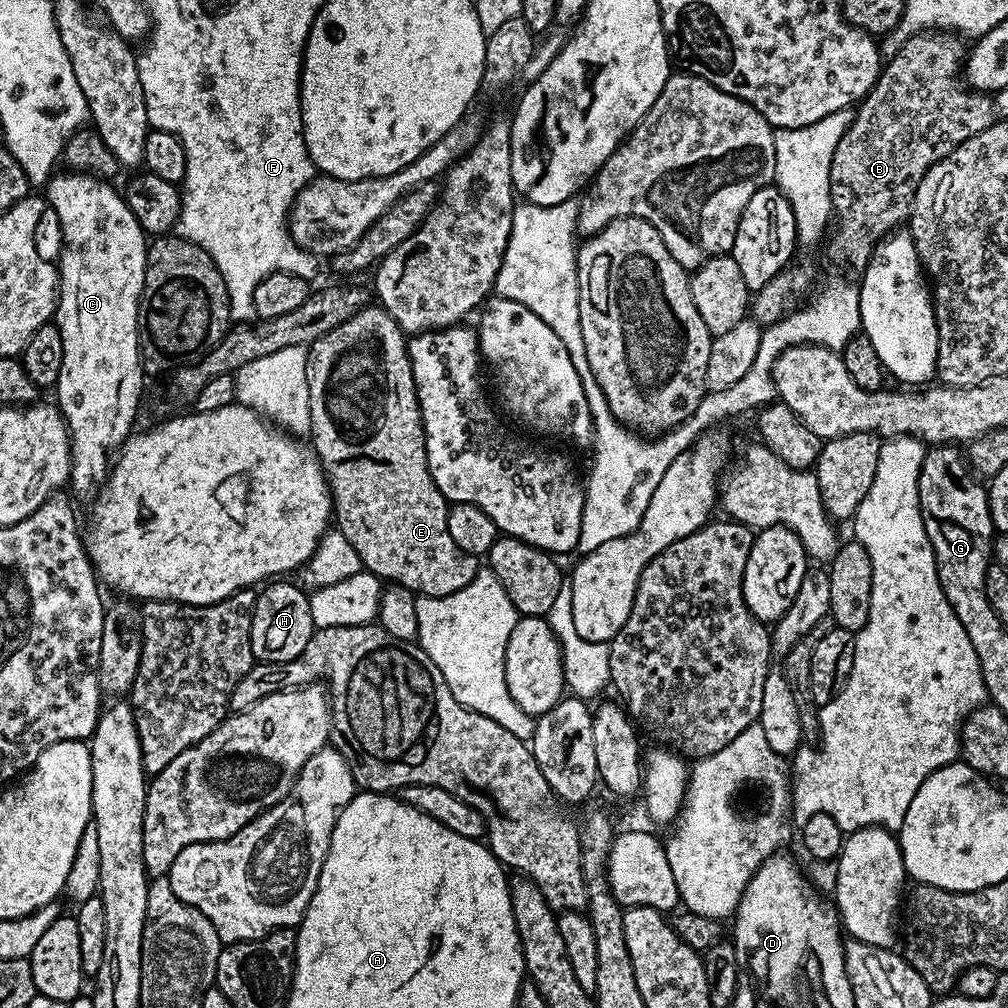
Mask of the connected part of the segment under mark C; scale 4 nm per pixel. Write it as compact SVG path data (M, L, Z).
M57 171L46 184L46 189L48 188L46 204L51 215L52 212L56 215L56 220L60 223L60 236L64 239L64 249L60 252L60 260L58 259L58 295L54 313L56 329L62 334L62 370L58 370L58 378L54 385L54 393L56 392L54 400L60 409L60 413L64 416L64 421L68 423L68 439L72 442L70 488L73 488L76 492L93 491L92 493L95 493L107 481L114 457L118 450L123 448L125 440L133 431L132 423L136 420L136 411L140 408L140 395L144 392L146 373L140 359L140 295L144 289L144 272L148 268L146 266L148 244L146 243L146 233L140 229L140 224L134 218L132 211L128 209L128 203L124 201L123 195L119 191L115 192L108 185L111 183L107 179L89 176L86 172L63 171Z

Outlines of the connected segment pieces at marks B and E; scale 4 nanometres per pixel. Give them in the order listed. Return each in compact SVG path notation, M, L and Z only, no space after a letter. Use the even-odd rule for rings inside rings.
M925 30L908 37L887 57L876 85L859 101L852 125L846 134L842 134L842 142L838 142L830 162L830 194L835 227L831 229L826 245L828 256L834 263L857 270L867 268L872 252L881 239L899 229L903 220L905 223L909 219L912 199L916 197L926 170L949 156L962 142L974 138L974 134L993 124L992 96L962 83L962 69L966 63L966 44L964 48L963 43L965 41L959 35L943 30Z
M369 306L364 308L354 318L346 318L342 326L334 326L322 338L315 340L308 348L308 361L306 362L306 386L310 394L310 437L312 436L311 451L320 462L324 470L324 479L328 482L328 491L332 493L332 507L334 509L334 524L340 533L354 546L361 565L367 571L378 576L381 581L401 584L416 593L420 598L445 598L470 586L470 582L476 577L478 571L477 557L466 554L466 550L460 549L450 538L450 526L448 525L448 509L450 502L440 493L434 478L428 469L428 455L424 445L424 423L420 417L420 403L416 397L414 386L414 374L412 363L408 357L408 340L400 329L400 324L387 312L389 309Z

